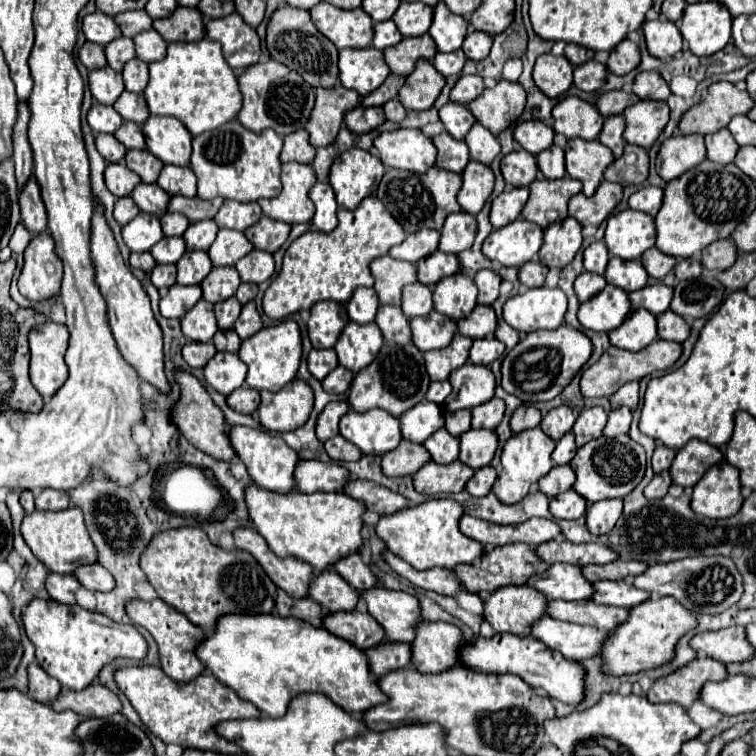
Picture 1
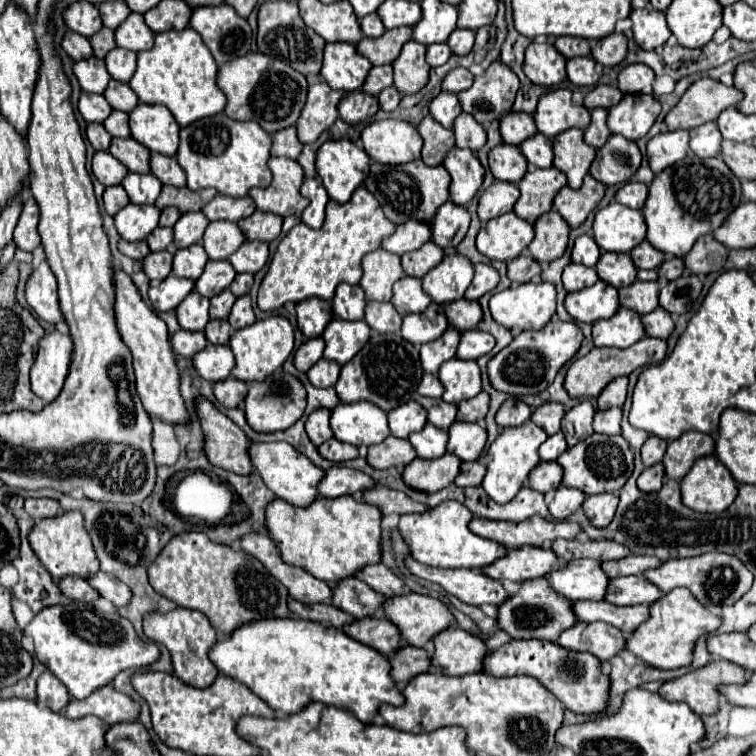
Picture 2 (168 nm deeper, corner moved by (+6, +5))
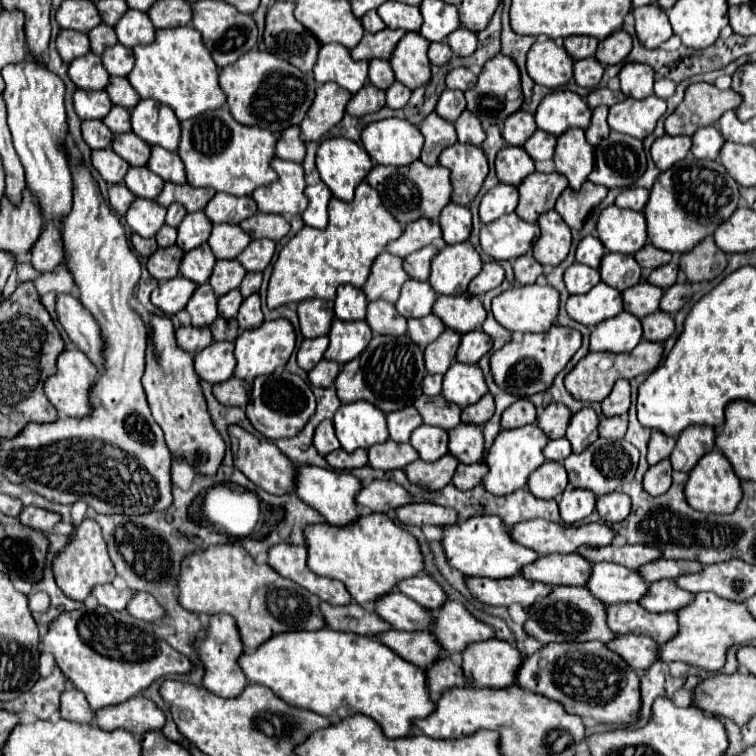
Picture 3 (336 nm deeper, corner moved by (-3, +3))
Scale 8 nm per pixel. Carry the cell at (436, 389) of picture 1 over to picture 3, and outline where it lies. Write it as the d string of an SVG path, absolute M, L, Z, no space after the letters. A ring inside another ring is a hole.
M427 374L423 378L423 394L427 394L427 396L441 394L441 378L443 376L439 376L439 374Z

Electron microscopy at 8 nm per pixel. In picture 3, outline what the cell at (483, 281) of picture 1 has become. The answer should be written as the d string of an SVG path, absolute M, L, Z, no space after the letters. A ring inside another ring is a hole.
M487 262L487 264L483 264L483 270L471 280L469 292L481 296L481 294L497 288L503 282L503 278L505 278L503 268L497 262Z

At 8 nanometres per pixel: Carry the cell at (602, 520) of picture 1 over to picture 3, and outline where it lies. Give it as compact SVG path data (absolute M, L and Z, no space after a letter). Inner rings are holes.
M611 492L607 496L597 498L597 512L603 522L615 524L625 520L625 516L631 512L631 498L625 492Z

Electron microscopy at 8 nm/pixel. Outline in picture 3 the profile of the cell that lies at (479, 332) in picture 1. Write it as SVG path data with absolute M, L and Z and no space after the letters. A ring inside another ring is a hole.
M463 292L461 296L439 296L433 304L433 314L443 320L445 328L465 334L479 330L485 320L485 308L479 296Z

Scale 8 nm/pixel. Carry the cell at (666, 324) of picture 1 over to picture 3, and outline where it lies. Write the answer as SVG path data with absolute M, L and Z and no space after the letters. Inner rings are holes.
M661 310L645 316L641 324L643 324L643 338L649 342L665 342L675 330L673 318Z

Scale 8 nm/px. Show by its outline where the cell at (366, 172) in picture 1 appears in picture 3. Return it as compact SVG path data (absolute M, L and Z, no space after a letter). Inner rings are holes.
M327 138L317 150L317 172L331 194L343 202L353 200L355 186L371 170L371 158L363 146L347 138Z

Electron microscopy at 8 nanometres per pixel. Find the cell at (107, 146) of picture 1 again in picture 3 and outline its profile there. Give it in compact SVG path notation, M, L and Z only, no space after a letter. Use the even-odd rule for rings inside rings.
M85 120L81 124L81 132L83 132L83 140L87 142L87 146L91 150L99 150L99 148L111 146L113 134L101 120Z

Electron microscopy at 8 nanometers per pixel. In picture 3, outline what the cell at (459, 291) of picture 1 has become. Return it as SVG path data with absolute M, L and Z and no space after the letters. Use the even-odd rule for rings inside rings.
M471 242L451 244L439 250L431 260L429 284L437 294L459 296L467 290L467 284L481 272L481 258Z

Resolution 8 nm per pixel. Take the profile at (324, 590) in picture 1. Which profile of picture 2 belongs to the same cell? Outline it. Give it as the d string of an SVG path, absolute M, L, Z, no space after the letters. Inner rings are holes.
M344 578L336 582L330 598L330 604L340 610L346 610L354 618L374 616L376 608L380 608L382 602L382 594L370 590L364 582L358 582L356 578Z

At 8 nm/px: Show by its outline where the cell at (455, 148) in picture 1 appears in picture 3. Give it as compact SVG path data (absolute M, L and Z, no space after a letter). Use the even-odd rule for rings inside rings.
M431 112L421 124L419 124L419 130L425 138L425 144L423 144L423 152L421 152L421 160L423 164L437 164L437 158L439 154L457 142L457 136L455 136L455 128L451 122L447 122L445 118L437 116L435 112Z

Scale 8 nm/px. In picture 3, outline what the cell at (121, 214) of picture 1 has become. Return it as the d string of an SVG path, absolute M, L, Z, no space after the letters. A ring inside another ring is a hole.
M125 184L109 186L109 202L111 202L111 206L115 208L117 214L125 214L133 200L135 200L135 196L127 190Z

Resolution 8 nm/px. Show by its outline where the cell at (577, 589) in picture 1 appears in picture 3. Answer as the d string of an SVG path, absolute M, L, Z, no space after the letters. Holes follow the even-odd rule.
M599 562L593 564L587 588L593 592L593 596L601 598L603 602L619 604L639 602L647 594L649 582L645 582L637 570L625 568L621 564Z

